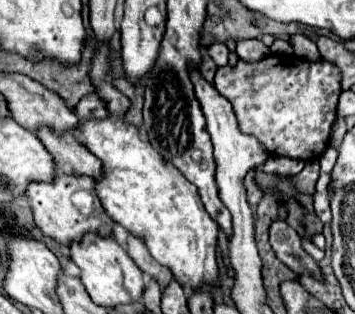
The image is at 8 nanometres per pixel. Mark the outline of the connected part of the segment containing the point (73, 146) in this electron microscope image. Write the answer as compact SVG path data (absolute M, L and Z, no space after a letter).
M42 127L36 137L52 153L56 161L56 173L88 175L94 179L100 179L100 175L104 175L104 167L100 165L96 155L92 155L84 145L80 145L80 141L76 141L72 133L64 133L58 137L46 127Z

